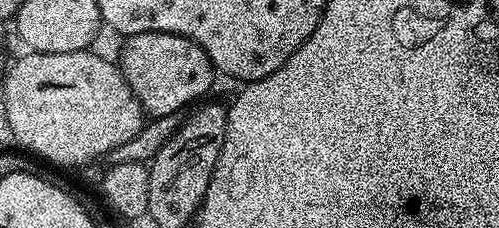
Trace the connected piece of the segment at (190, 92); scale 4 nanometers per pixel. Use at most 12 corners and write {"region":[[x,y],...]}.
{"region":[[146,31],[117,59],[148,116],[180,114],[211,87],[203,49]]}

